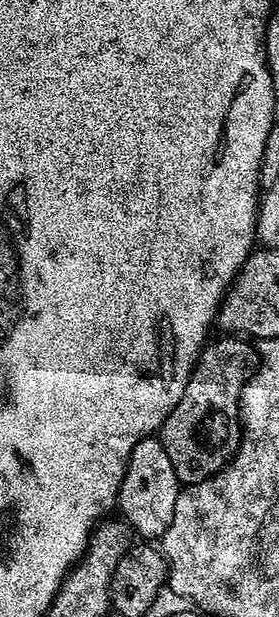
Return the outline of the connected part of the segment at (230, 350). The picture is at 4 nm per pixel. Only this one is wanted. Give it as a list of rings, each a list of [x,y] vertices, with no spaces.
[[[234,334],[221,338],[223,340],[211,339],[203,347],[180,402],[176,402],[172,414],[168,414],[160,429],[164,451],[182,486],[195,484],[221,472],[234,459],[242,442],[239,415],[242,387],[257,365],[258,353],[249,339]]]

